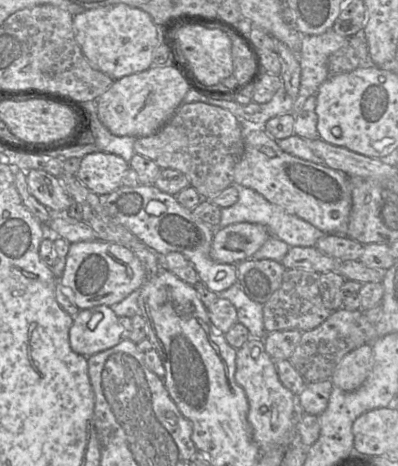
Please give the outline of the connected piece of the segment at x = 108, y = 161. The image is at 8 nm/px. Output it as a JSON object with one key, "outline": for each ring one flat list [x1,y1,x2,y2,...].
{"outline":[[97,151,81,159,78,179,93,193,108,195,122,186,129,162,115,154]]}

